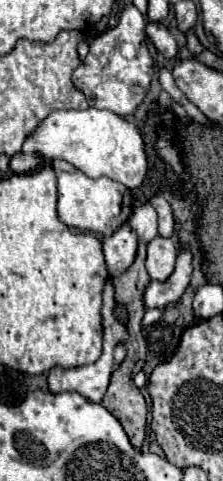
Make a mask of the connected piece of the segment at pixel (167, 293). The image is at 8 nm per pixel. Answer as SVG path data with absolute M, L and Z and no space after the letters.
M181 250L177 256L177 264L173 274L165 282L151 282L145 290L145 306L147 308L165 308L173 300L179 300L185 288L189 286L193 272L193 254L187 250Z

